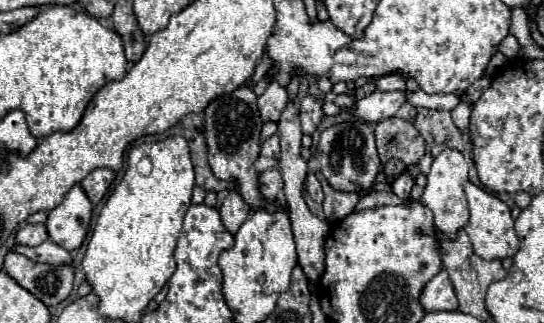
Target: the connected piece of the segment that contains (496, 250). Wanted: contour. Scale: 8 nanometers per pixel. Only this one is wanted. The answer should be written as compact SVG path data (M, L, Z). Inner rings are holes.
M470 180L464 182L464 192L466 192L468 204L470 204L470 220L464 226L464 230L468 232L468 238L474 246L474 252L486 260L494 260L494 258L502 260L506 256L512 258L518 252L520 240L514 232L514 220L510 216L510 208L500 198L488 194L484 188L474 186Z

